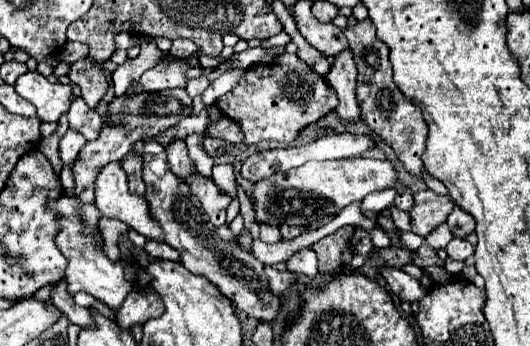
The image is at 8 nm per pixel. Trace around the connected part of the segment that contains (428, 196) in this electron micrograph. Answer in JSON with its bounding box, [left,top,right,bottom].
[410,189,454,237]

